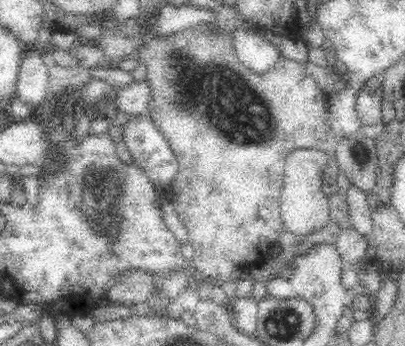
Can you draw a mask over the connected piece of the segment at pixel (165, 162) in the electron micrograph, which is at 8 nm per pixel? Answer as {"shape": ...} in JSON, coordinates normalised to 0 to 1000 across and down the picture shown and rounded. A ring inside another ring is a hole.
{"shape":[[[331,329],[326,341],[316,341],[306,358],[296,361],[296,373],[314,439],[328,457],[326,474],[351,491],[351,500],[365,512],[365,520],[380,532],[380,543],[395,558],[440,491],[440,465],[415,422],[415,408],[365,332]]]}

